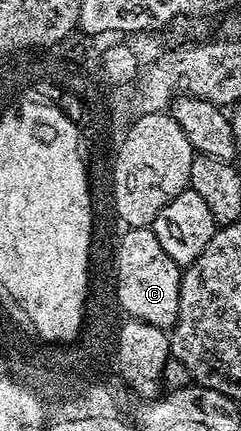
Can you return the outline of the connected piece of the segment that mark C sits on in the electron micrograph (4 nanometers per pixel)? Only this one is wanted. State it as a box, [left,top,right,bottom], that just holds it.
[114,228,181,331]

